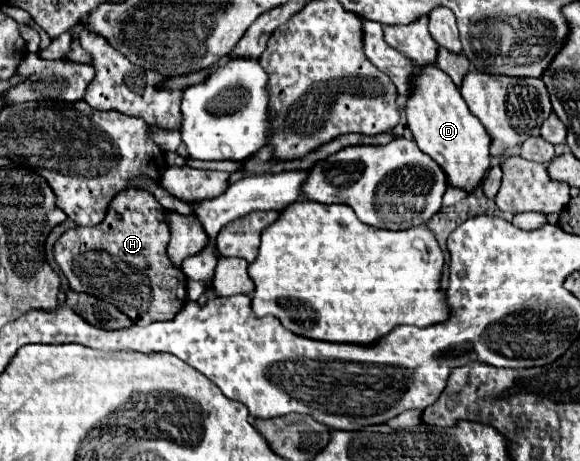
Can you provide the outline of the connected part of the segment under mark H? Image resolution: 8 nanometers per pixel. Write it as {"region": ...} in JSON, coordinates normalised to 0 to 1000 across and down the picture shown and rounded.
{"region":[[[216,410],[209,423],[195,427],[181,475],[167,492],[126,492],[116,497],[102,523],[91,531],[95,570],[112,592],[119,623],[126,631],[153,636],[167,649],[195,657],[205,675],[212,675],[236,705],[257,705],[264,696],[298,692],[302,679],[319,662],[319,597],[309,579],[298,579],[288,557],[291,527],[291,492],[281,479],[281,449],[271,432],[247,410]]]}

